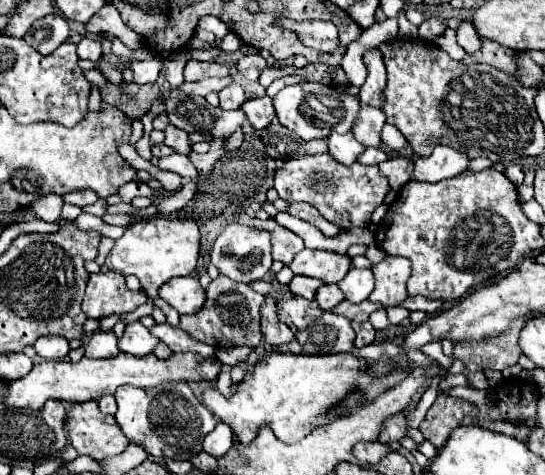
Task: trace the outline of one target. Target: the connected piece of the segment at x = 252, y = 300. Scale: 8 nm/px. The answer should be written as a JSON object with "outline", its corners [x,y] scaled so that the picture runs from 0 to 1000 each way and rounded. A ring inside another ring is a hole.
{"outline":[[[402,577],[380,606],[380,632],[372,648],[358,661],[332,665],[328,691],[361,716],[372,716],[394,733],[431,733],[431,728],[475,728],[483,707],[475,695],[475,653],[486,623],[468,615],[461,598],[428,594]]]}

